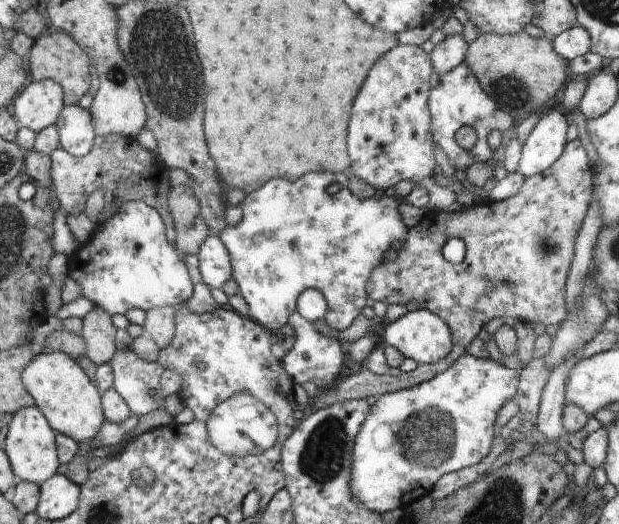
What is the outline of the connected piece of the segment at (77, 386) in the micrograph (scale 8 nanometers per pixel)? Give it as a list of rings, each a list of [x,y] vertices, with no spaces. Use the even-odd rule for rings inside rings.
[[[63,351],[41,352],[35,356],[35,361],[31,360],[31,365],[26,366],[27,373],[22,373],[23,385],[31,389],[36,406],[42,410],[57,435],[63,433],[77,443],[93,440],[106,423],[104,411],[101,411],[101,395],[75,359]]]

